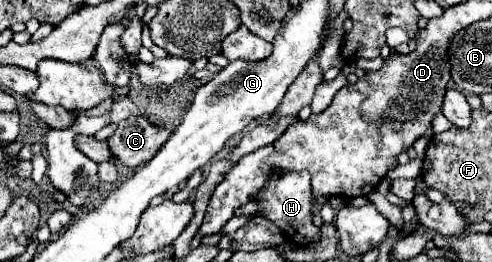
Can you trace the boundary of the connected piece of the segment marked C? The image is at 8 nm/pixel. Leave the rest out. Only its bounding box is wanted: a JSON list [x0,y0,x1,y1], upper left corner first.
[108,117,172,167]

